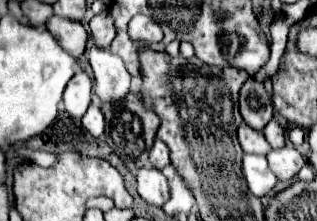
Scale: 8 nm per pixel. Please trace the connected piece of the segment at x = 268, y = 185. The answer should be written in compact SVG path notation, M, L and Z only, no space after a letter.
M244 154L244 158L242 158L242 172L244 172L244 178L248 182L250 192L256 194L258 198L270 194L272 188L278 182L274 178L274 172L270 170L270 166L266 162L266 156Z

